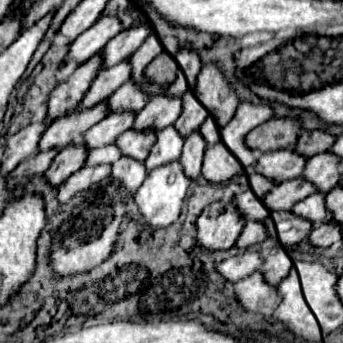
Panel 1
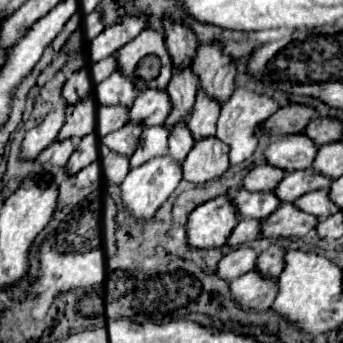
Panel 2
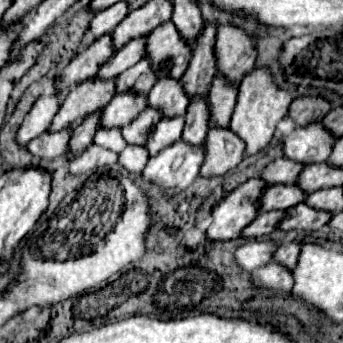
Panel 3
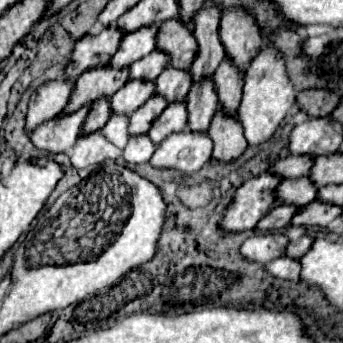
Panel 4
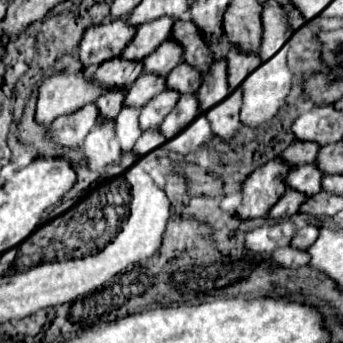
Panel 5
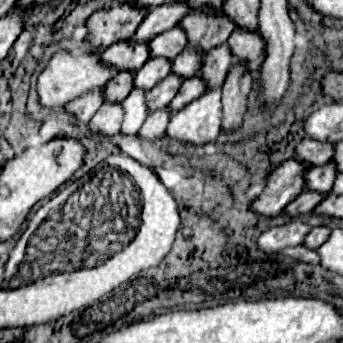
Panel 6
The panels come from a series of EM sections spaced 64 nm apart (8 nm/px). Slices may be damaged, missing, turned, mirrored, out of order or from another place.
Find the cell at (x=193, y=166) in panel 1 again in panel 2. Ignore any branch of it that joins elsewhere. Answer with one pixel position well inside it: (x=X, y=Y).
(x=180, y=141)

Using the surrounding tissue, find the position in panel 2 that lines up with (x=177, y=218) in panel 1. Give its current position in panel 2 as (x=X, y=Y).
(x=155, y=223)

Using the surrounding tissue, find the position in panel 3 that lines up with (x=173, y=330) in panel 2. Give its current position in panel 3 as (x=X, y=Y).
(x=180, y=329)

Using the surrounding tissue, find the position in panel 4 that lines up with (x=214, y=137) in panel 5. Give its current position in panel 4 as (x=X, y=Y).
(x=219, y=145)

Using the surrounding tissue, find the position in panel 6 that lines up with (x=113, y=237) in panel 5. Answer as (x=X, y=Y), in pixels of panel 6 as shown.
(x=119, y=245)

